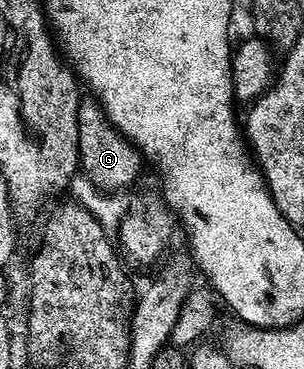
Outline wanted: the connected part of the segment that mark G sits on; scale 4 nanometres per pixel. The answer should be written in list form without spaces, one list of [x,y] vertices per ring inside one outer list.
[[[83,99],[77,111],[77,147],[79,148],[79,169],[102,193],[119,195],[139,177],[145,166],[145,158],[138,147],[128,137],[121,135],[104,111],[103,106],[94,99]]]

